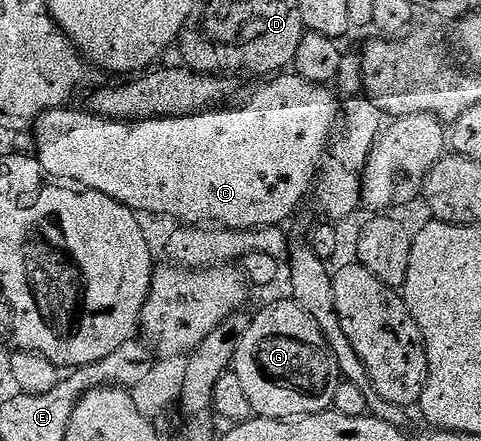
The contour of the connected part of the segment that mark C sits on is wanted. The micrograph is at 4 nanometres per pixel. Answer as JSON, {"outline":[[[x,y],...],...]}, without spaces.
{"outline":[[[279,75],[268,85],[263,85],[244,105],[232,104],[230,107],[216,107],[205,113],[194,113],[188,117],[155,117],[151,121],[107,121],[96,113],[84,111],[82,108],[50,109],[35,120],[33,132],[36,139],[34,156],[48,178],[59,183],[74,183],[92,193],[104,193],[109,199],[121,203],[127,209],[134,209],[136,214],[156,213],[159,217],[172,217],[175,223],[186,223],[191,227],[222,227],[225,229],[266,229],[279,227],[299,209],[299,204],[311,193],[311,185],[315,188],[315,197],[319,205],[331,217],[351,217],[363,205],[363,172],[369,163],[370,153],[374,149],[381,130],[385,125],[384,114],[379,112],[372,101],[351,99],[346,102],[343,117],[339,114],[340,98],[330,88],[314,85],[294,75]]]}

